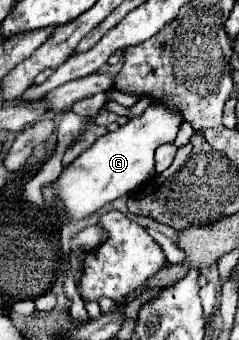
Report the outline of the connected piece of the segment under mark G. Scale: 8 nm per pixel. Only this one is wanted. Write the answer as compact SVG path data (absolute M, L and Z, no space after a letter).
M151 103L141 117L133 117L117 131L99 137L91 149L87 149L83 155L79 155L79 159L75 159L69 167L65 167L59 181L43 189L47 203L53 205L55 199L61 199L67 209L63 221L71 221L71 219L85 219L103 205L115 201L117 197L133 193L143 183L147 183L151 175L155 175L153 169L155 149L159 145L173 143L183 121L185 119L181 111L175 111L173 107L167 107L163 103Z

